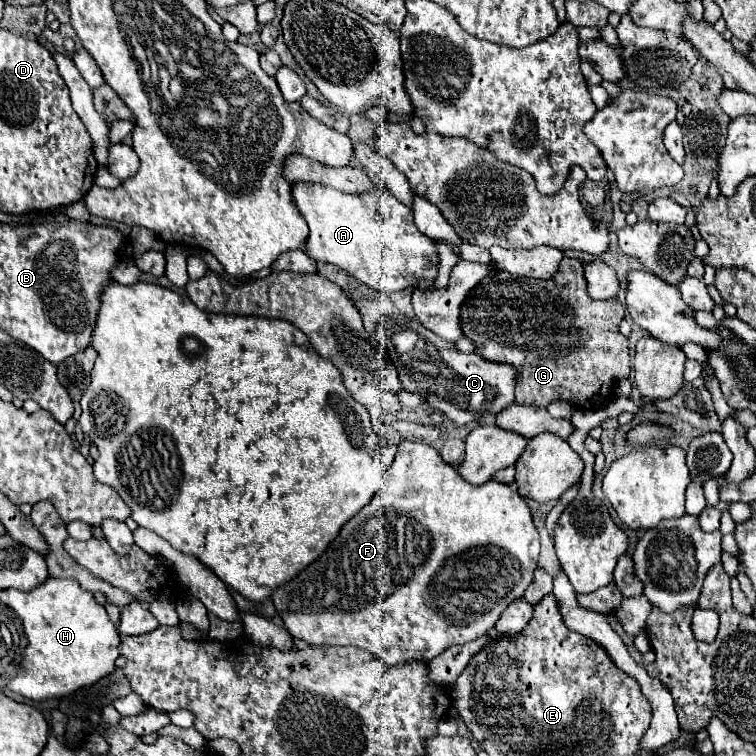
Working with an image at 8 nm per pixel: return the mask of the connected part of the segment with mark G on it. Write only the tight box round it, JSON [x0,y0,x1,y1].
[461,258,631,408]

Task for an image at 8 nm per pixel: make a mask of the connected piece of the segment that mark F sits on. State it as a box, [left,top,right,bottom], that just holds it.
[273,442,539,668]

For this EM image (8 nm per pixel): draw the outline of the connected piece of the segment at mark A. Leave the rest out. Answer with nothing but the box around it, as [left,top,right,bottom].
[291,182,439,292]

